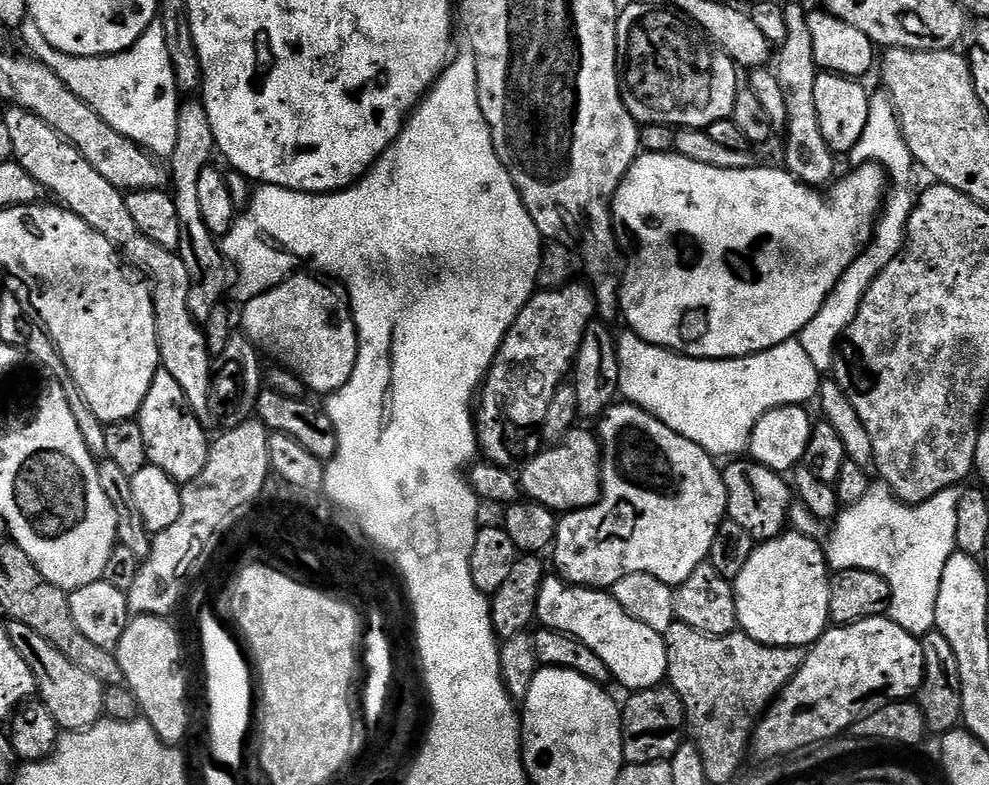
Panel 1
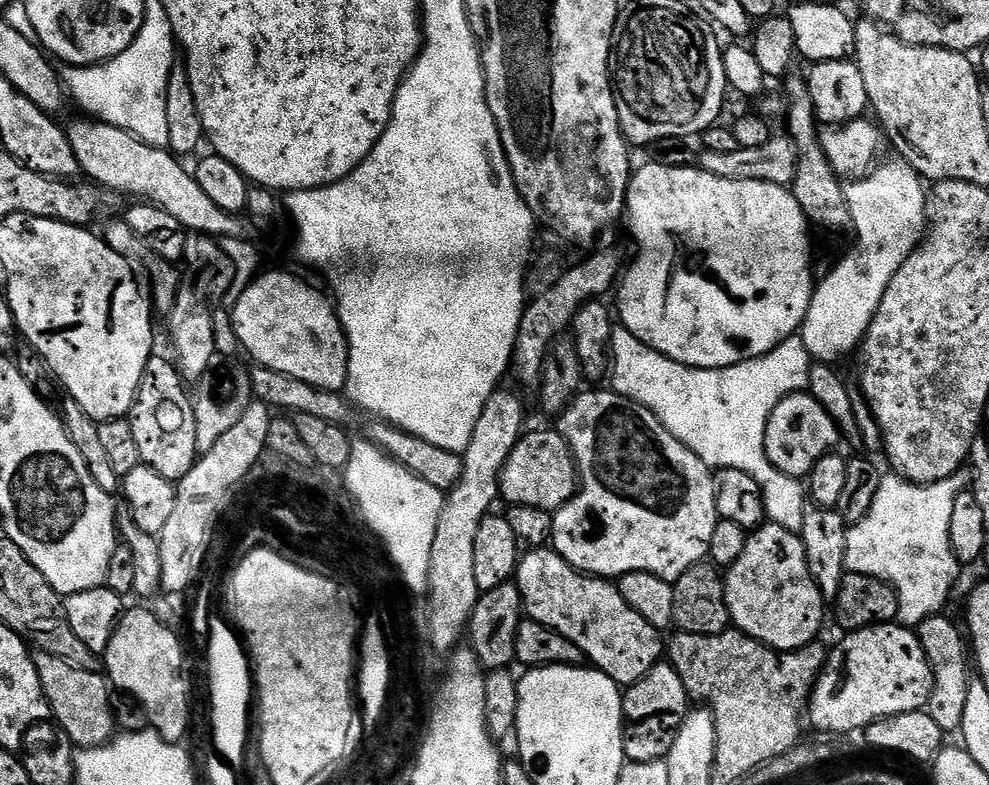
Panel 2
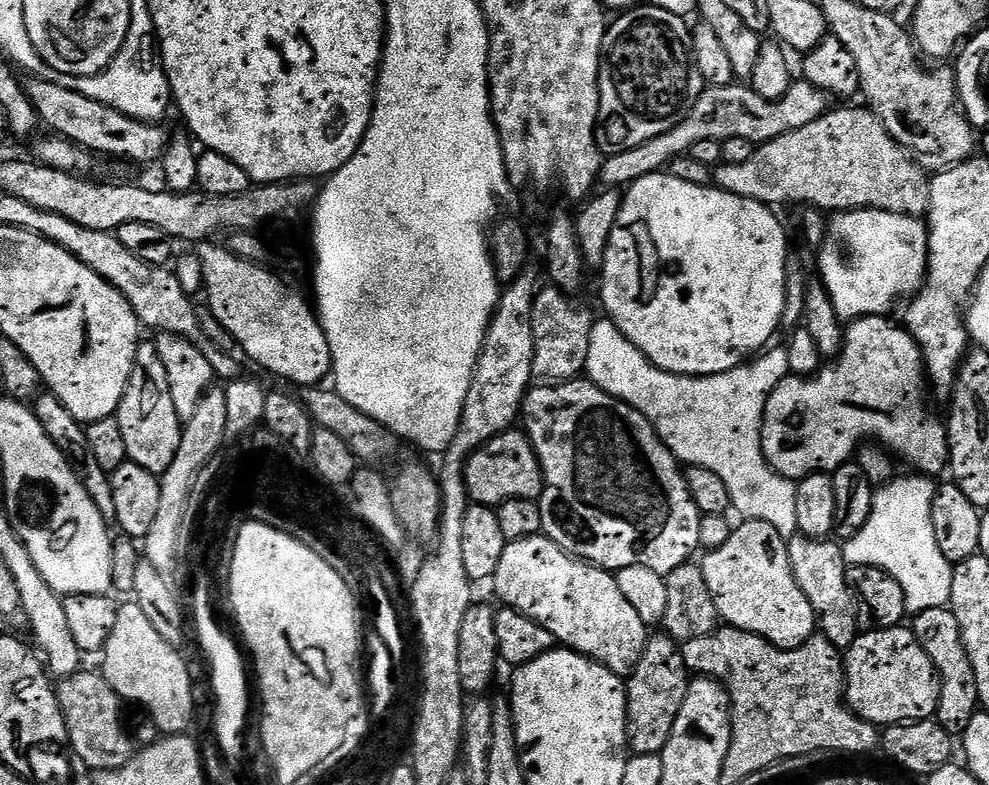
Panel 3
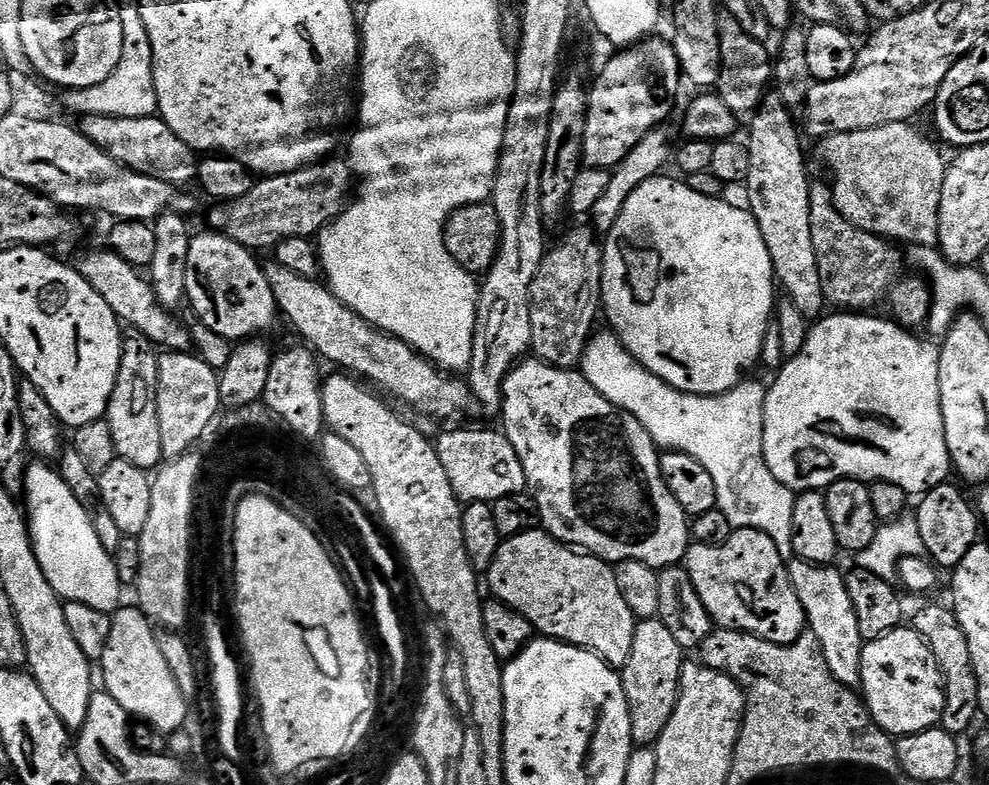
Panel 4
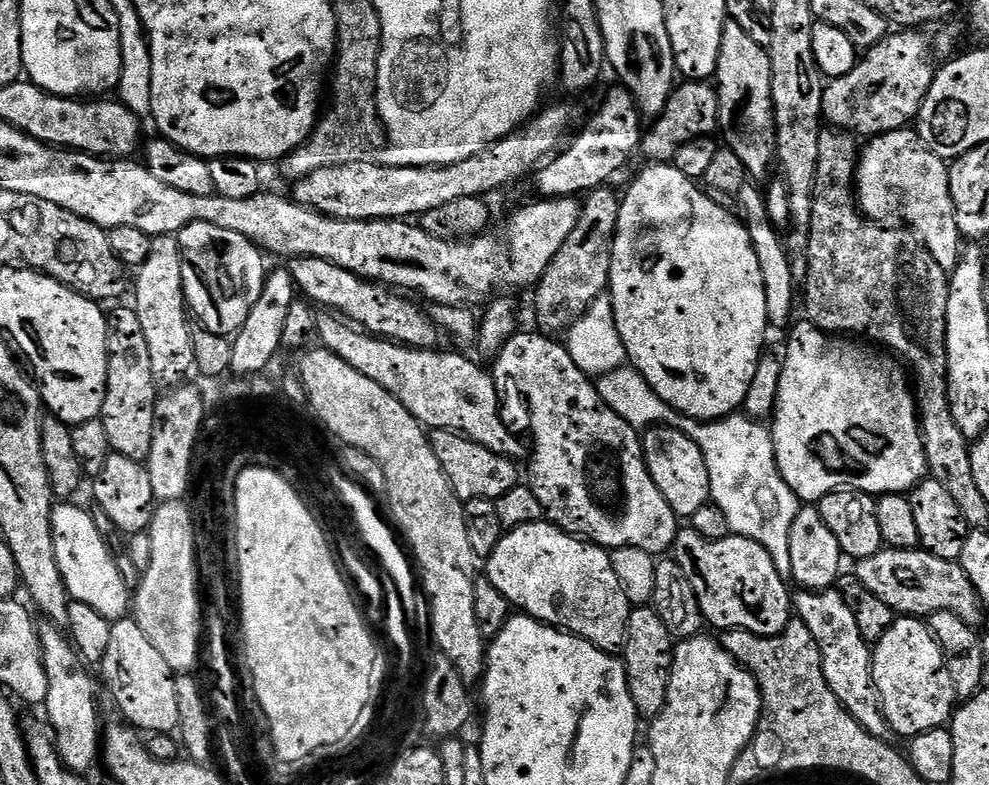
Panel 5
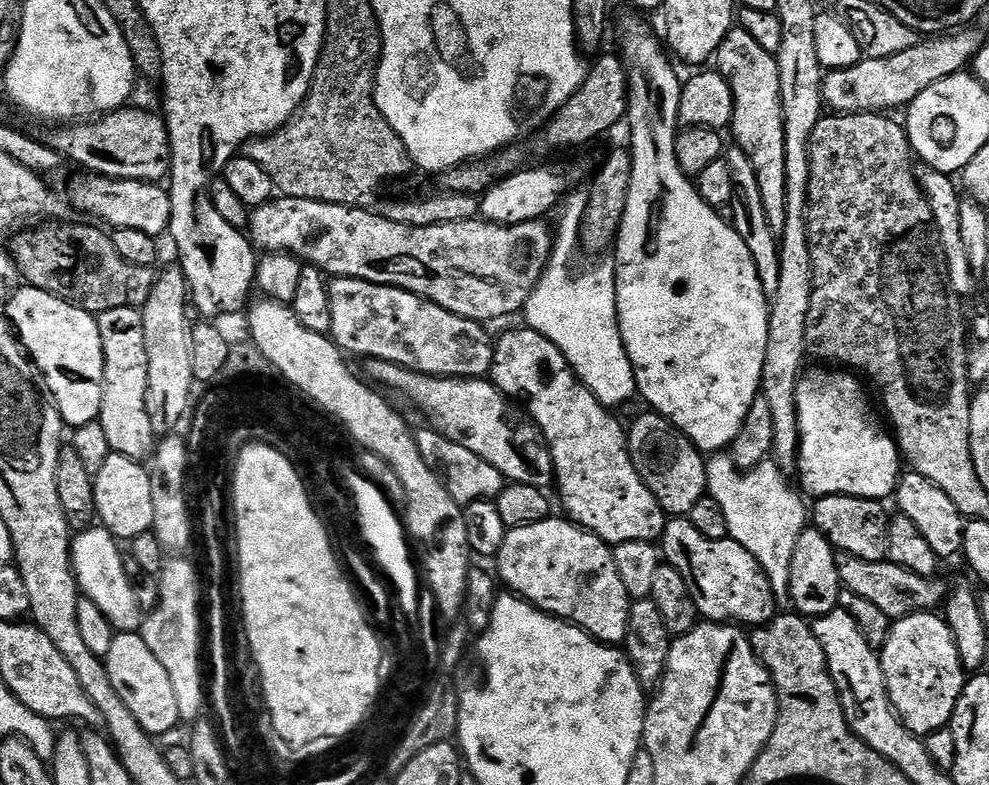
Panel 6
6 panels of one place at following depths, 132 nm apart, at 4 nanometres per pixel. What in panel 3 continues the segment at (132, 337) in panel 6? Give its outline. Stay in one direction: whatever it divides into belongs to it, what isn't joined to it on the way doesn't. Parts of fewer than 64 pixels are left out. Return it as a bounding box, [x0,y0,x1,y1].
[114,343,184,474]

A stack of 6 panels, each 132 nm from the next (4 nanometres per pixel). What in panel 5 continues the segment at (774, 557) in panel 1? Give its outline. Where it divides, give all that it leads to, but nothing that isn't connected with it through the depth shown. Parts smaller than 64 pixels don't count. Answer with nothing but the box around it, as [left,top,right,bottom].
[671,526,794,636]

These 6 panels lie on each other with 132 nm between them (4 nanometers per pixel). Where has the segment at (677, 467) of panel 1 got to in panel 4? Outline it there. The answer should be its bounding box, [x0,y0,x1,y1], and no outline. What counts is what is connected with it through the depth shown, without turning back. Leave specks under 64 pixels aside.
[502,358,690,570]

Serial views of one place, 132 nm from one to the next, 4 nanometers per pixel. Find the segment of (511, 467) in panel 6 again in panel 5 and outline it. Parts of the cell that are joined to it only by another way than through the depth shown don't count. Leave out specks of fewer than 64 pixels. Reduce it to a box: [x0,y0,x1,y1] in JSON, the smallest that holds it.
[316,310,526,461]

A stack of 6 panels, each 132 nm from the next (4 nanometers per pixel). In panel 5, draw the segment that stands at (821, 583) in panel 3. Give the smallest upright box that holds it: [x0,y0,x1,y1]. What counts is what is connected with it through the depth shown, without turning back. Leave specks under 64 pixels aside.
[794,590,893,740]

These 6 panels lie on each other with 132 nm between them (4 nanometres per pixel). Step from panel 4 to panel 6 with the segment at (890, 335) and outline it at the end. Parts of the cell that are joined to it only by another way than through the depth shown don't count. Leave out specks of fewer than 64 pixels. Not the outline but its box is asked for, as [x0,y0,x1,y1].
[796,366,902,501]

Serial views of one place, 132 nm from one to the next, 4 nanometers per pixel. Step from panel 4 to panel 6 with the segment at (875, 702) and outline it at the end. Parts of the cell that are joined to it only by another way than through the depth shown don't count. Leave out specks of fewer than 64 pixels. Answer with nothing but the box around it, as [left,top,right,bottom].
[880,610,966,738]

